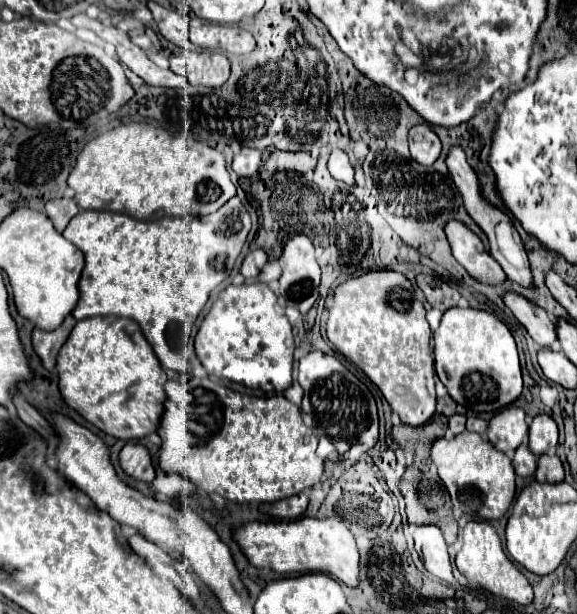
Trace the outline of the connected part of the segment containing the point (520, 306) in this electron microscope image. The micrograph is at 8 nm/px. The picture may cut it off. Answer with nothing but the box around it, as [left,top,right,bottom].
[505,293,557,349]

